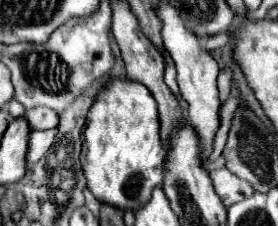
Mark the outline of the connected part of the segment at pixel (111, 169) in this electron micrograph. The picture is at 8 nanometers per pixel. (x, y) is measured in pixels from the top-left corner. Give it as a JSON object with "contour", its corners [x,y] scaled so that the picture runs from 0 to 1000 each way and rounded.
{"contour":[[[432,345],[403,354],[345,434],[317,496],[302,575],[309,681],[295,752],[317,788],[317,841],[367,894],[432,929],[504,929],[554,832],[583,814],[583,628],[568,602],[568,478],[532,389]]]}

